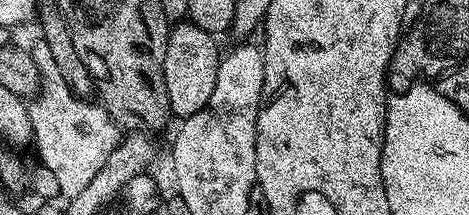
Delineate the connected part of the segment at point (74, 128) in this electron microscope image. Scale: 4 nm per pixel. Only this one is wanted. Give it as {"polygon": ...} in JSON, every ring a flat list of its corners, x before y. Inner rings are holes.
{"polygon":[[37,42,37,45,32,45,31,51,41,75,40,95,32,101,29,110,33,127,32,143,37,144,37,152,42,160,40,163,55,174,61,187,61,196,72,198,79,194,79,190,90,185,99,170,103,170,107,158,118,146,119,129,100,103,89,104,93,102,72,92,63,74,59,74,59,66,46,44]]}

